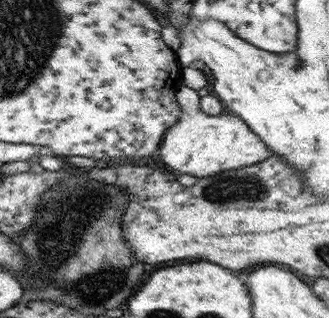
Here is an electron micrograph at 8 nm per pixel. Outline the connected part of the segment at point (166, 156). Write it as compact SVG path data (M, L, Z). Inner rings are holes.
M188 86L180 88L178 102L182 115L160 144L160 156L170 168L188 174L190 178L206 178L219 172L250 167L273 156L272 149L264 145L263 139L238 116L220 114L212 116L202 108L202 93Z

